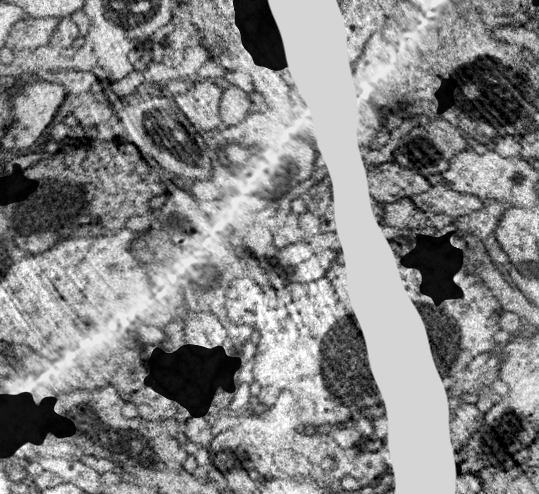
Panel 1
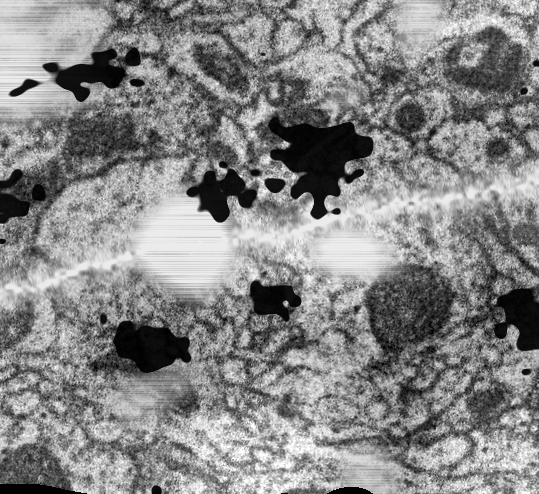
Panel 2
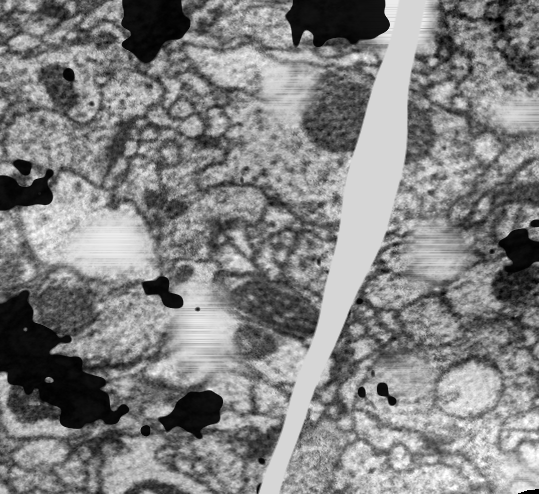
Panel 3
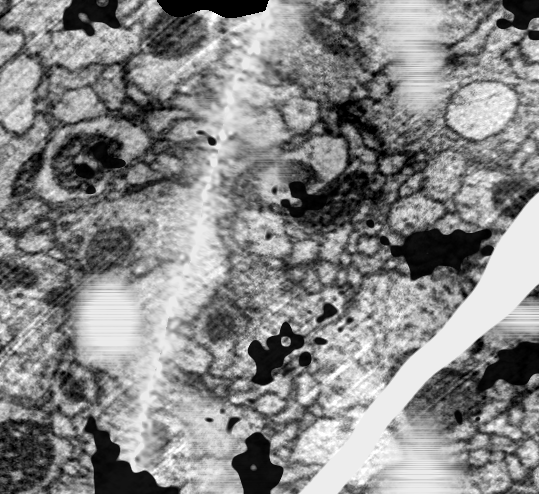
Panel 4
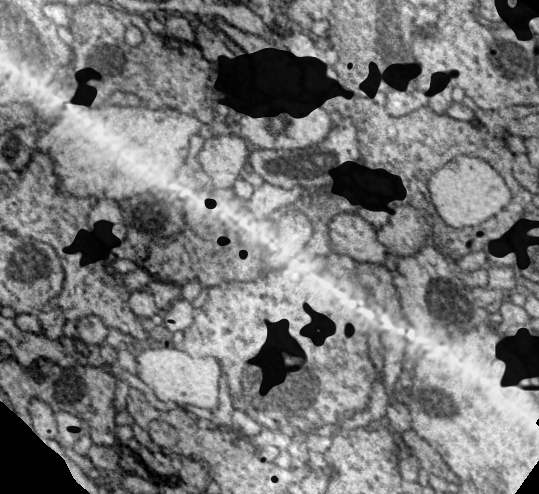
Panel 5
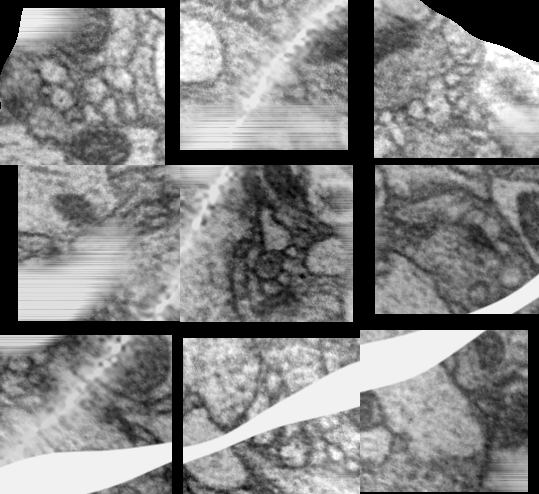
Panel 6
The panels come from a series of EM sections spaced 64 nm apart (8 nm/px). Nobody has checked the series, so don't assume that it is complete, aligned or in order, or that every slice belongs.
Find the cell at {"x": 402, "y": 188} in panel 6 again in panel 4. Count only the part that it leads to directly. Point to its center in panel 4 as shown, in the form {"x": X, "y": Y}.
{"x": 256, "y": 128}

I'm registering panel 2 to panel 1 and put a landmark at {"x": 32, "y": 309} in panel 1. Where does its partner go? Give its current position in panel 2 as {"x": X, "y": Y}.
{"x": 85, "y": 232}

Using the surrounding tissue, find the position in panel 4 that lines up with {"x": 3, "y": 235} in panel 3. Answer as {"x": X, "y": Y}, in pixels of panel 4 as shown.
{"x": 52, "y": 336}

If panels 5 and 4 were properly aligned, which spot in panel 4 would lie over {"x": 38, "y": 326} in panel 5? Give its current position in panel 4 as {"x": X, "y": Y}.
{"x": 200, "y": 483}

